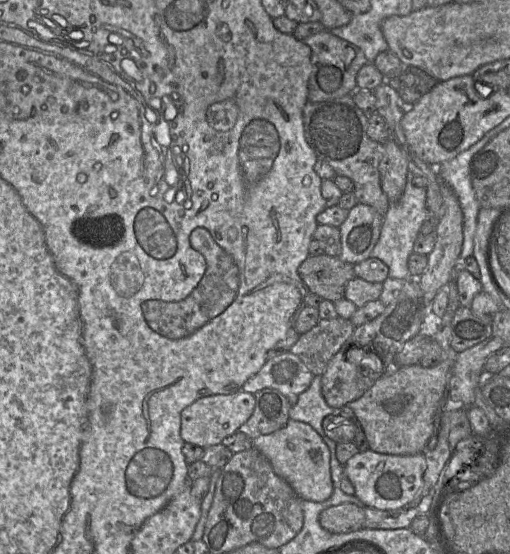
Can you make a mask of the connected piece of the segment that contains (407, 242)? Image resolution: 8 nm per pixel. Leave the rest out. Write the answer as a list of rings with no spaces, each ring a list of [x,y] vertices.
[[[408,171],[407,184],[402,196],[397,202],[389,202],[379,239],[369,258],[378,258],[384,262],[389,268],[389,277],[391,278],[405,280],[412,278],[408,269],[408,258],[413,253],[414,242],[427,218],[426,195],[425,187],[412,184],[412,174]]]

